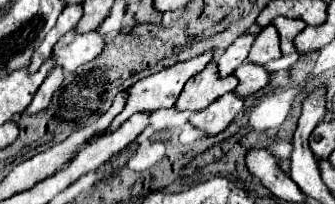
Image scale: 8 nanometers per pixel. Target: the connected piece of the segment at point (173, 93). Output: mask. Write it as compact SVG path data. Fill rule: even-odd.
M208 51L208 53L204 53L204 55L198 55L198 57L190 59L190 61L178 63L178 65L174 65L174 67L162 69L162 71L158 71L158 73L154 73L154 75L142 79L142 81L138 81L136 85L132 85L132 87L128 89L128 97L126 97L126 105L124 105L122 113L118 113L118 115L114 117L114 121L110 123L110 127L108 127L106 131L92 135L92 139L98 139L98 137L102 137L102 135L106 135L106 133L110 133L110 131L116 131L116 129L118 129L124 121L128 121L130 115L134 115L134 113L154 113L154 111L158 111L158 109L170 109L170 107L174 107L174 103L176 103L182 87L186 85L186 81L188 81L192 75L198 75L198 73L206 67L206 63L208 63L210 59L212 59L212 51Z

